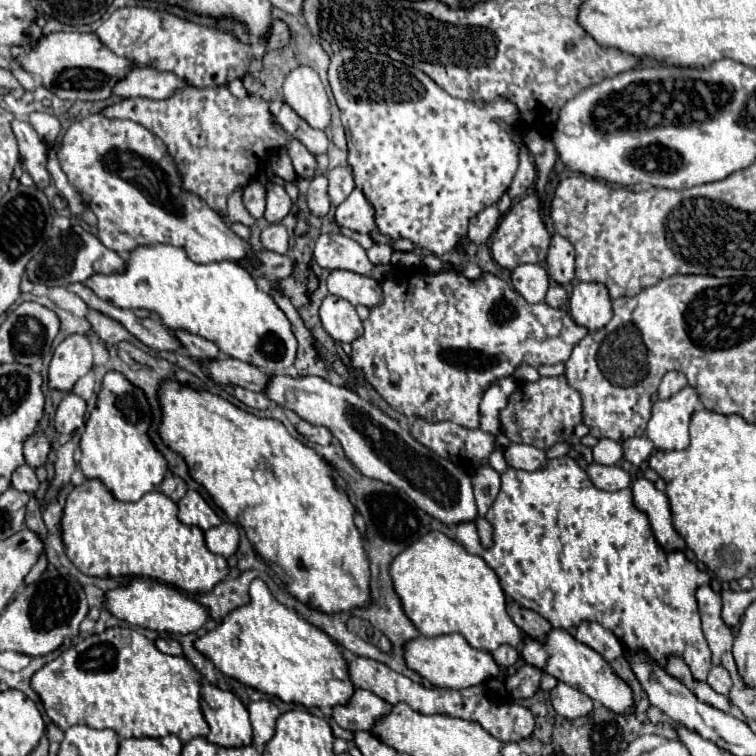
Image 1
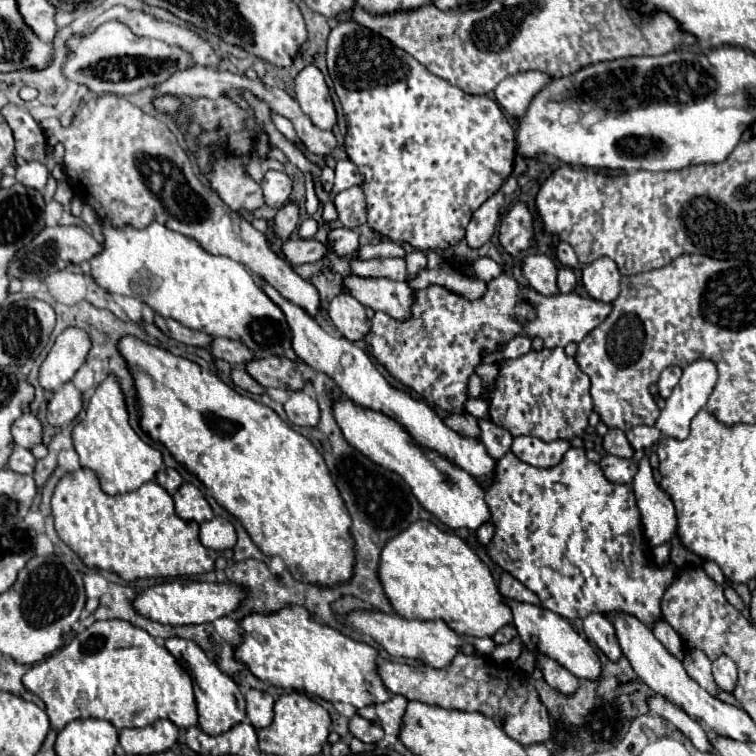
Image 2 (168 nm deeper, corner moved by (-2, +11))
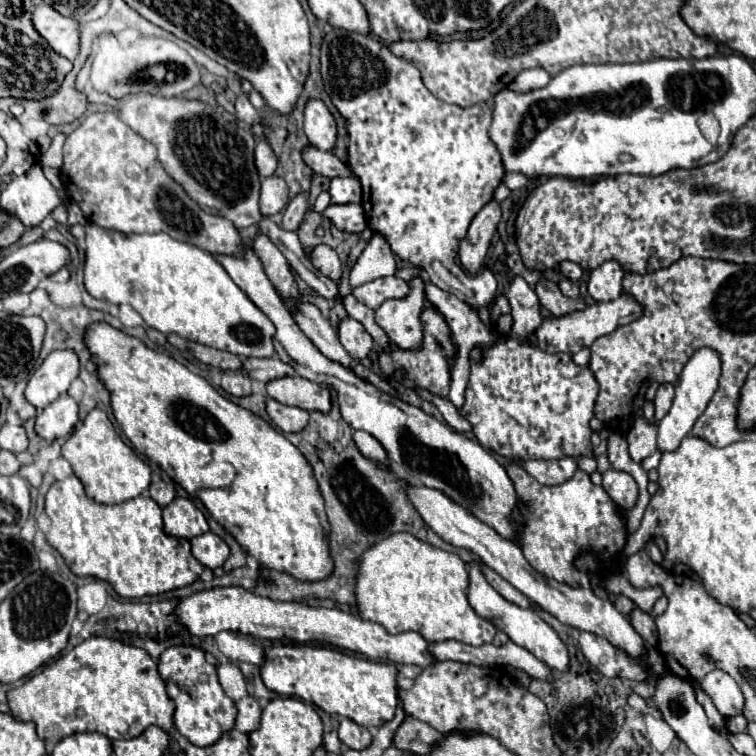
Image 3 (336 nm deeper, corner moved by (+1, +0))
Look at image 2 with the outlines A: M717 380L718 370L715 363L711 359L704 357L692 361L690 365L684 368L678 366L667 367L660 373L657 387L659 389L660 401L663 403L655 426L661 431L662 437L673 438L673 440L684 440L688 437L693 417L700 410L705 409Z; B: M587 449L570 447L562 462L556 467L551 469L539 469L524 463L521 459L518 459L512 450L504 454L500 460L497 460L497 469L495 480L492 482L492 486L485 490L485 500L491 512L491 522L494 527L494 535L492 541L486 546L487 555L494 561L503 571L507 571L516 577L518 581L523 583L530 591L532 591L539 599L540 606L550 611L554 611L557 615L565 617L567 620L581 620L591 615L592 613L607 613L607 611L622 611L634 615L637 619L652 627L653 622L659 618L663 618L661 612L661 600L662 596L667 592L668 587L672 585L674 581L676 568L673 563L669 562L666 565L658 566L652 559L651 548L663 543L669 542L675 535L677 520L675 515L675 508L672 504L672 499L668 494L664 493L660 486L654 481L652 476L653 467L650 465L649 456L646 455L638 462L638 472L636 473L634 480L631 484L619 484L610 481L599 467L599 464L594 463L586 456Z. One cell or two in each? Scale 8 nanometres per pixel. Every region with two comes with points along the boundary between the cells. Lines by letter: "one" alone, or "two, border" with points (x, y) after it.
A: two, border (683, 368), (679, 380), (662, 401)
B: two, border (631, 484), (635, 503), (640, 514), (640, 526), (645, 542), (650, 548)

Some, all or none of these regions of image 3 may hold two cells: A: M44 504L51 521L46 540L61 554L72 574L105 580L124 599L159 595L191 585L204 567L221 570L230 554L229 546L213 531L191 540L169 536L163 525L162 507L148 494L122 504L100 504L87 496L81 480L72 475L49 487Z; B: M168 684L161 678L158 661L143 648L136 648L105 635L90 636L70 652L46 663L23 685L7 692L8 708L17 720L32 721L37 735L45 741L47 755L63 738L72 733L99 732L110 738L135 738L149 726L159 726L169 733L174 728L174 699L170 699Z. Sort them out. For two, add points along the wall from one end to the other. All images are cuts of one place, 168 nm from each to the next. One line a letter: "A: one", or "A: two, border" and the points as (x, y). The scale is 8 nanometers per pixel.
A: two, border (190, 540), (190, 551), (204, 566)
B: one

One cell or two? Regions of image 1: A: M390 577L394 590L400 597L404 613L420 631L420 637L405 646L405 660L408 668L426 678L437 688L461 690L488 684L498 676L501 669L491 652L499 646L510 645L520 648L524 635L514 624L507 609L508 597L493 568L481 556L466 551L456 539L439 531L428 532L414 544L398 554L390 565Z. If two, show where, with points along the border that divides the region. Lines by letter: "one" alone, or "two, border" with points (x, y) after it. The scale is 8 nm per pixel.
A: two, border (420, 635), (434, 636), (458, 632), (472, 646), (490, 652)

